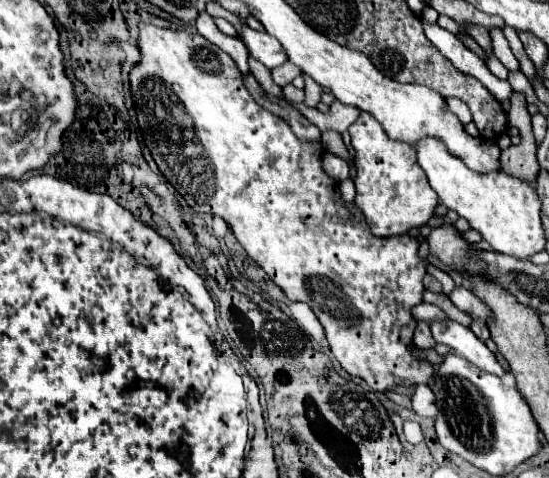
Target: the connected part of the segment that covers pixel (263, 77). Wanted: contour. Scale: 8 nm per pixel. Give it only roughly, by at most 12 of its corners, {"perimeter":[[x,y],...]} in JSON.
{"perimeter":[[251,57],[253,77],[269,95],[283,97],[283,89],[271,81],[271,71]]}

